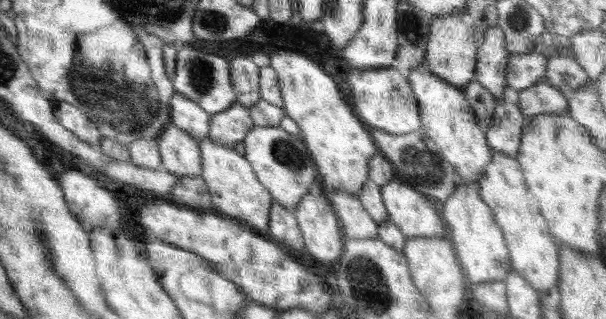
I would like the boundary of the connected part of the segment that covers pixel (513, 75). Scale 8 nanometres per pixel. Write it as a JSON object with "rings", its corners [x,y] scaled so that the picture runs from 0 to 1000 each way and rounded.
{"rings":[[[883,163],[870,169],[843,166],[840,204],[837,204],[838,285],[850,298],[861,279],[898,254],[899,216],[903,216],[903,172]]]}

